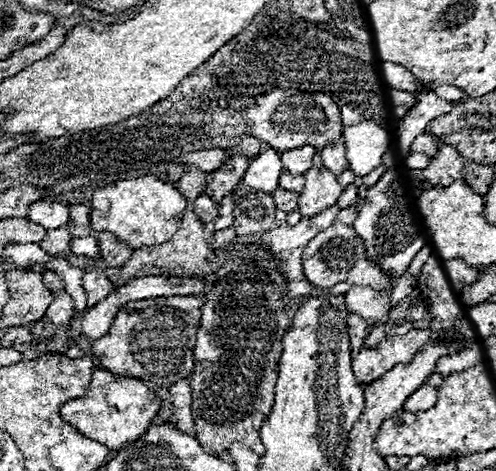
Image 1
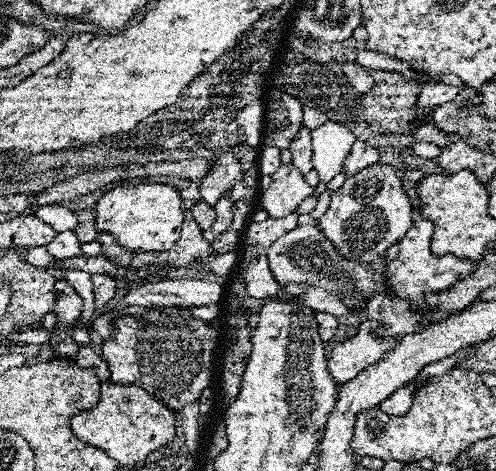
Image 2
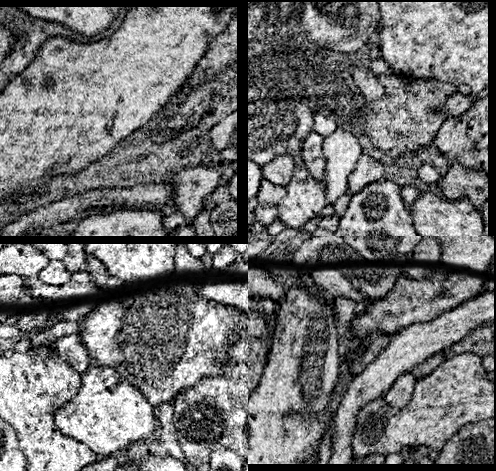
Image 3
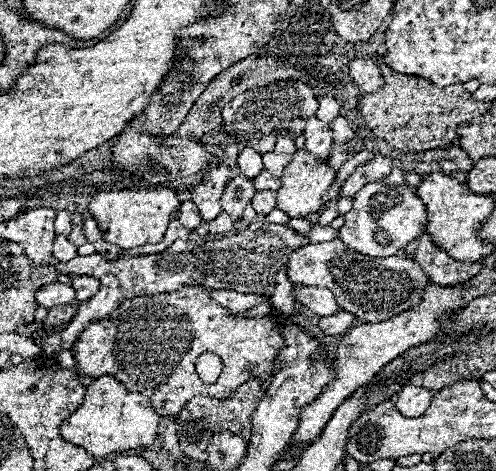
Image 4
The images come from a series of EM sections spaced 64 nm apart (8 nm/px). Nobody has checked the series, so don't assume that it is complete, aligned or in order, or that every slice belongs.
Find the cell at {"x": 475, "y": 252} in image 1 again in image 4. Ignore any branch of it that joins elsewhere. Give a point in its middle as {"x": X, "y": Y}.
{"x": 454, "y": 214}

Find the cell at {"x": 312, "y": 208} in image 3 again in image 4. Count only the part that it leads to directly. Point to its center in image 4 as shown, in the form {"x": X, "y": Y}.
{"x": 304, "y": 180}

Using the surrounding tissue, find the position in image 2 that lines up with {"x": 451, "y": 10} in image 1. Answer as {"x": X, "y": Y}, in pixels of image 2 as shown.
{"x": 439, "y": 0}

